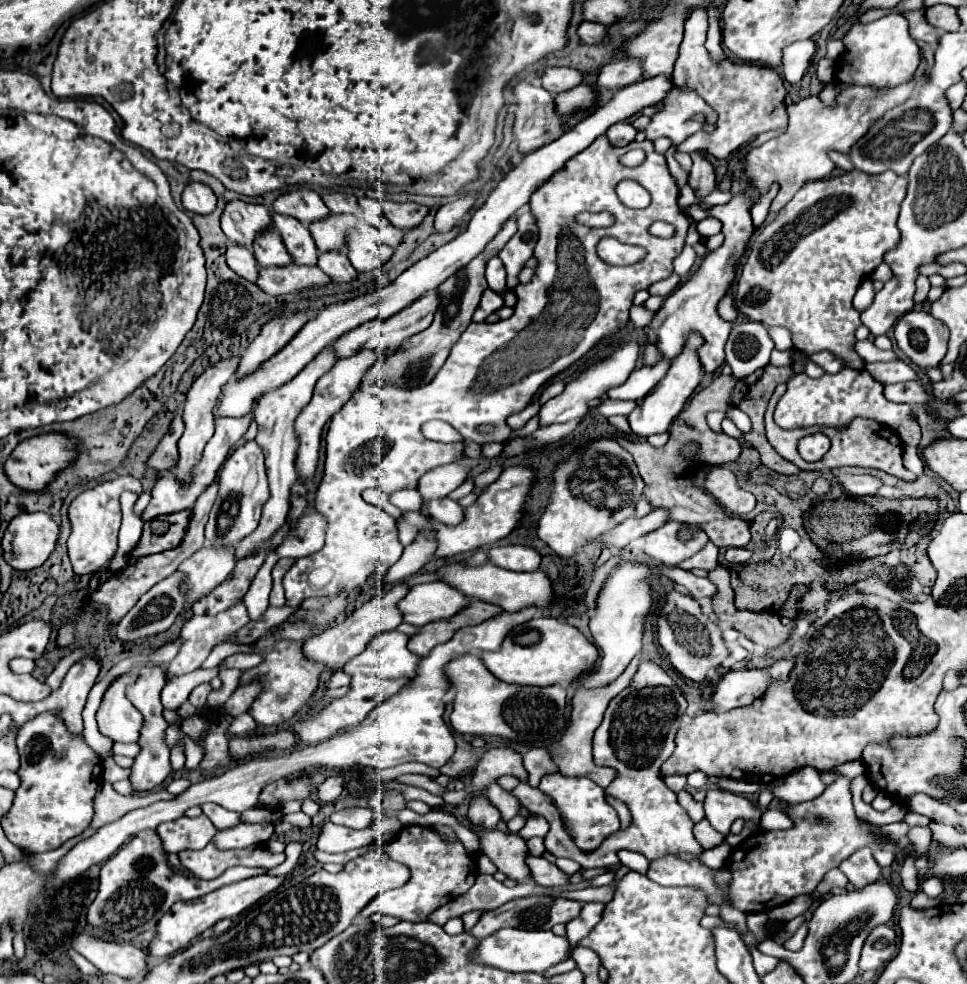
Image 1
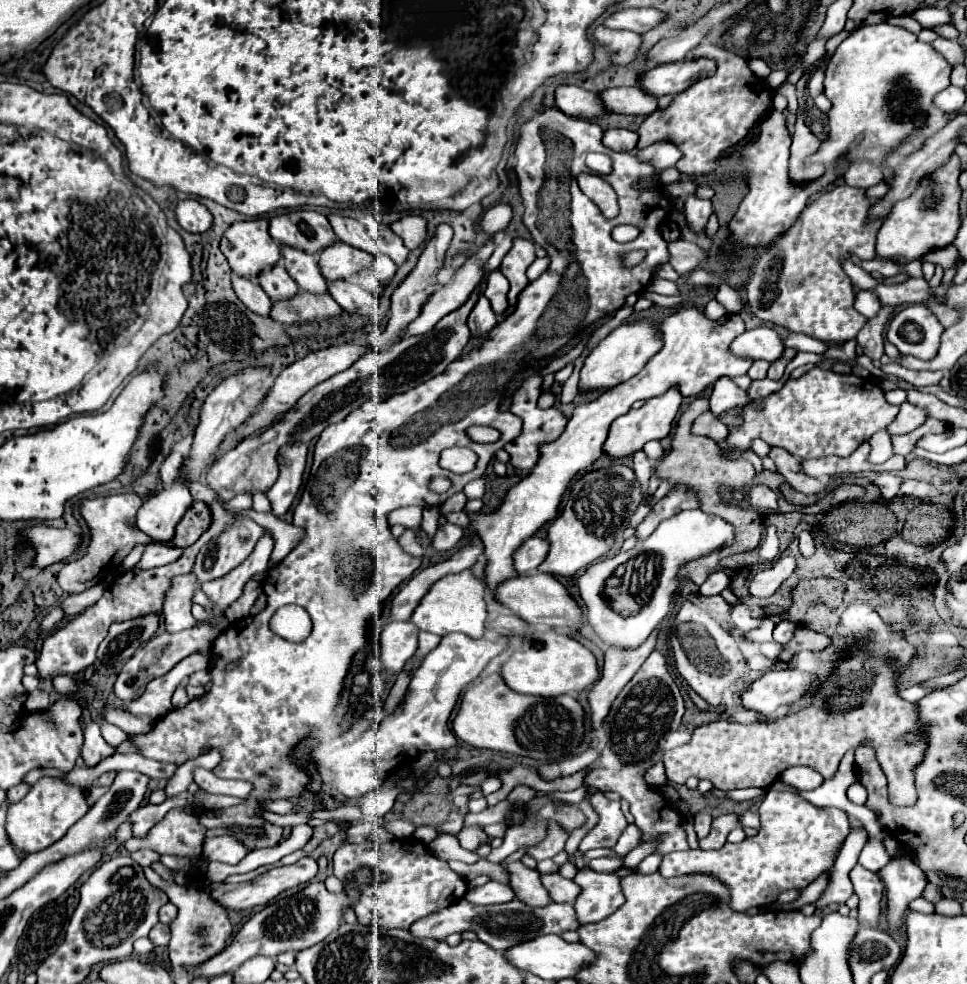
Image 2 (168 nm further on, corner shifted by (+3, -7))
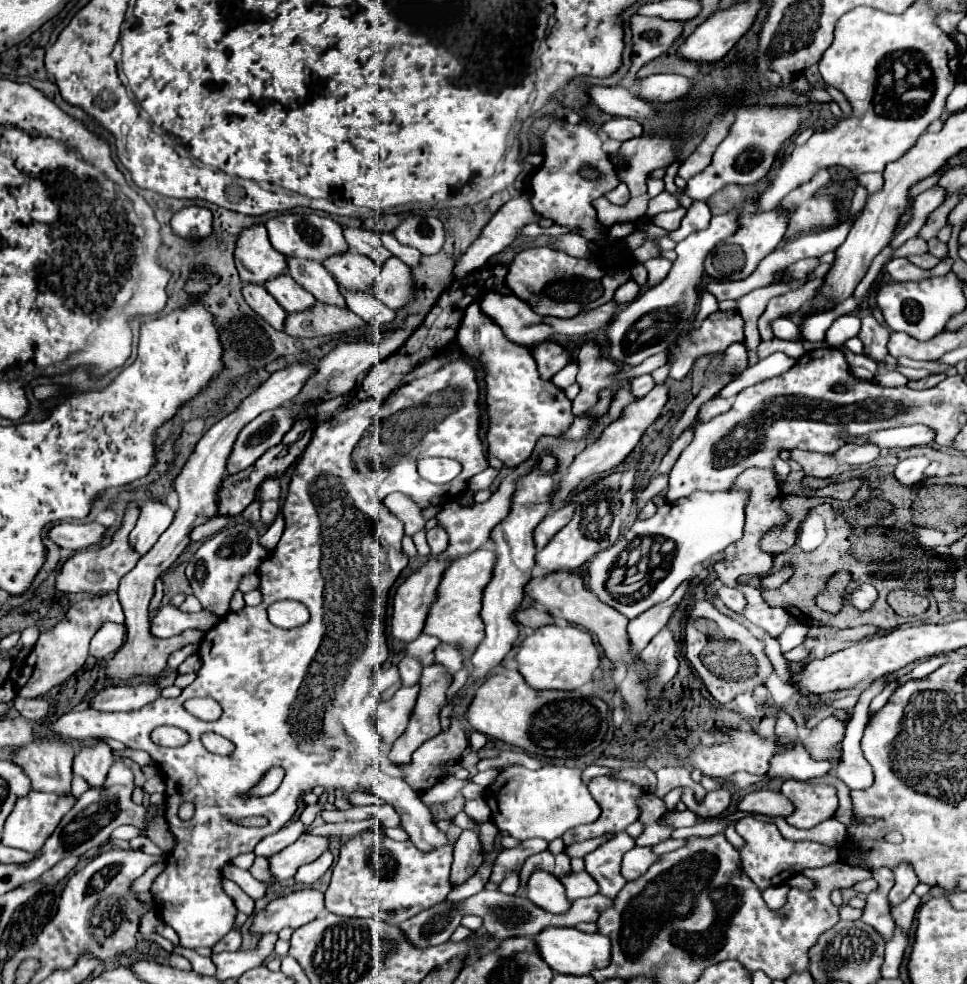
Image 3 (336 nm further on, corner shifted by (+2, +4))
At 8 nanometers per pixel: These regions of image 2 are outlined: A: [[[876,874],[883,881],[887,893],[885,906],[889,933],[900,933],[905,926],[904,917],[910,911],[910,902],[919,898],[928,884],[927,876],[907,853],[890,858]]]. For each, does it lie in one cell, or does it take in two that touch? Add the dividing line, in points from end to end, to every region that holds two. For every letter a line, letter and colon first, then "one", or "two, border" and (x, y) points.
A: one

